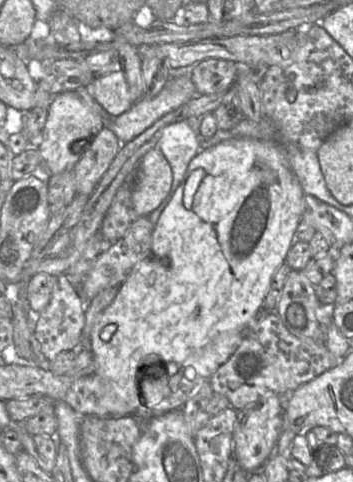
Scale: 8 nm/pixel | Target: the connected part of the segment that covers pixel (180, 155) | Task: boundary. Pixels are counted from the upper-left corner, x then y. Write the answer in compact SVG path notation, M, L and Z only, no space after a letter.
M191 117L187 120L173 122L165 126L162 130L161 137L157 143L157 148L161 151L171 167L172 185L170 192L164 201L147 216L153 225L157 223L162 211L169 204L176 189L181 184L191 160L200 150L204 150L200 148L200 142L204 139L200 132L200 122L201 117Z

